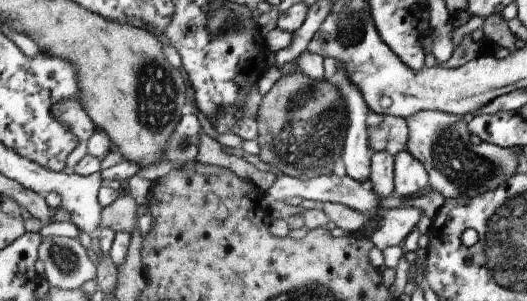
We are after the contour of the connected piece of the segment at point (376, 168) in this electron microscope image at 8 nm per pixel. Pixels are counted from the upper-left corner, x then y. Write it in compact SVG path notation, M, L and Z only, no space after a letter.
M381 151L372 155L372 175L370 182L379 198L389 198L396 194L395 157Z

